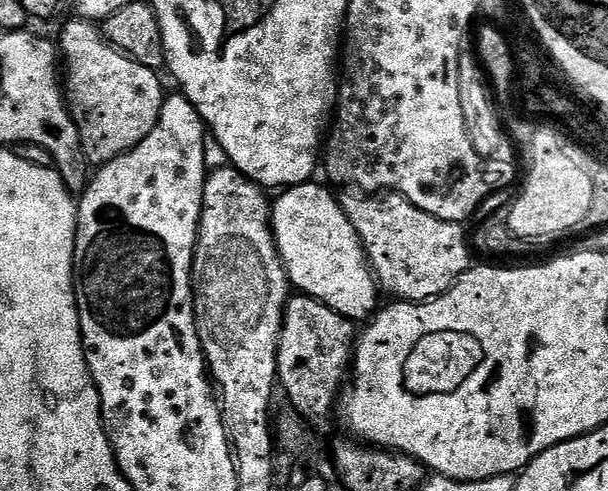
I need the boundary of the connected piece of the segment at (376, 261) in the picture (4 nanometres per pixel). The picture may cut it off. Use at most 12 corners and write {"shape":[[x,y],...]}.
{"shape":[[401,194],[340,199],[382,291],[431,302],[471,269],[465,226]]}

